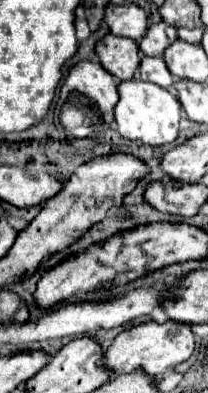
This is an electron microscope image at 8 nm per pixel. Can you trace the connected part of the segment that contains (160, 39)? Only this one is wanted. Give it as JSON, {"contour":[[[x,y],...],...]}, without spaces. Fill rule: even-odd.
{"contour":[[[160,21],[156,25],[150,25],[148,33],[138,45],[140,45],[140,51],[148,57],[162,57],[166,47],[170,47],[176,39],[178,39],[178,31],[172,25]]]}

